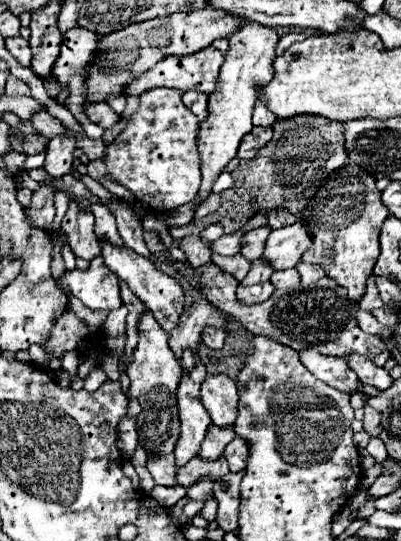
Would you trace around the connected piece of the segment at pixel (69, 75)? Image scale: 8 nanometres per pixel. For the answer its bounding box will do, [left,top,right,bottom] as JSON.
[53,27,101,119]

